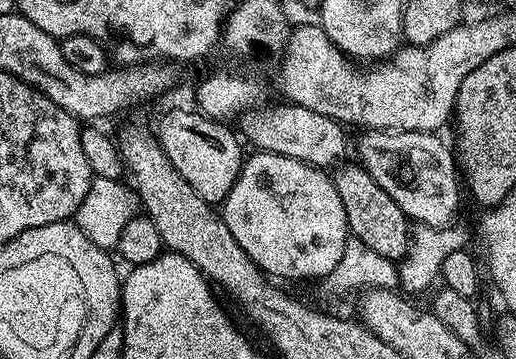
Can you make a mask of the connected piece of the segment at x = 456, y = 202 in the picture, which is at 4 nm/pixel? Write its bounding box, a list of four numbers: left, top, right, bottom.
[355,129,463,229]

